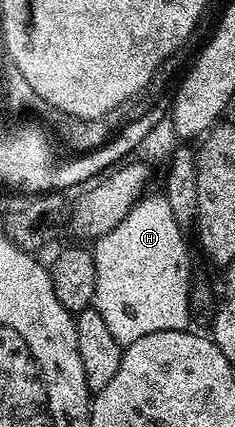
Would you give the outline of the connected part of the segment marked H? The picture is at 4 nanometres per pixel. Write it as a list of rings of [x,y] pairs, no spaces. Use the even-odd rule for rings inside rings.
[[[161,192],[150,194],[139,199],[125,220],[93,242],[97,268],[93,307],[121,344],[141,340],[149,332],[185,330],[192,325],[189,293],[193,277],[183,240],[185,232],[177,224],[166,196]]]

